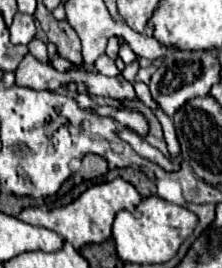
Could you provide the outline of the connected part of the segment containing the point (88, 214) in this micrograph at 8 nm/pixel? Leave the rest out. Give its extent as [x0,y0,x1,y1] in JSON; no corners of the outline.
[18,178,142,250]

